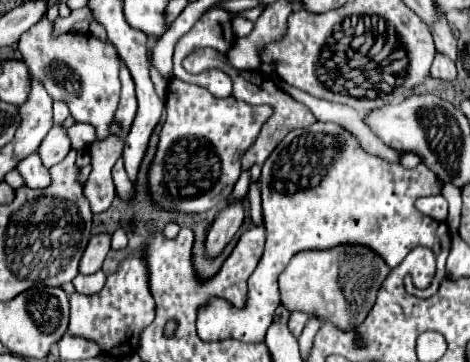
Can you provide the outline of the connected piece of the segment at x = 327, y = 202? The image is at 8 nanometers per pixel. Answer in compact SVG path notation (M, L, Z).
M315 122L309 128L297 128L279 142L279 146L265 160L259 180L267 240L265 254L257 270L249 276L247 304L241 309L232 309L232 304L227 300L211 298L209 304L199 309L197 316L197 333L202 340L215 342L235 338L253 344L263 342L265 330L271 326L273 312L279 306L277 276L289 264L291 256L303 250L329 250L343 244L361 244L379 254L389 268L395 268L403 262L405 254L413 246L427 244L427 248L431 248L437 256L437 274L427 290L419 290L411 280L405 280L407 292L417 298L429 298L447 278L445 260L451 250L449 226L445 221L437 222L415 210L415 200L419 196L441 194L439 178L425 164L419 164L413 170L393 164L393 174L327 174L327 152L331 160L331 144L325 146L325 134L339 138L339 144L335 146L337 156L333 158L335 166L347 166L349 154L365 166L377 162L377 156L361 150L353 134L331 122Z

